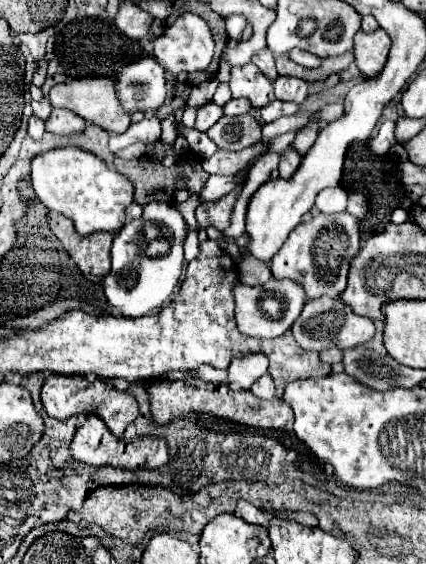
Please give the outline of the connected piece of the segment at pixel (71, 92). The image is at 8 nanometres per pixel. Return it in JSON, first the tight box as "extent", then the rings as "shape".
{"extent":[49,76,131,132],"shape":[[[83,76],[83,78],[67,78],[65,84],[57,84],[49,92],[53,108],[67,108],[91,124],[97,124],[109,132],[125,132],[131,126],[131,114],[119,106],[115,94],[115,76]]]}

